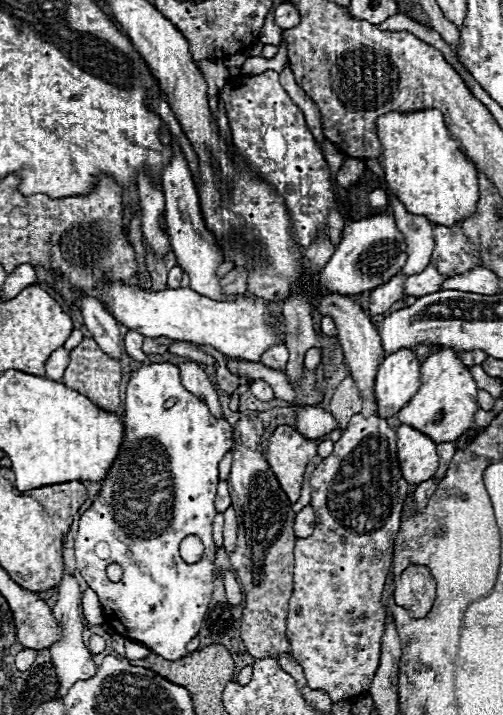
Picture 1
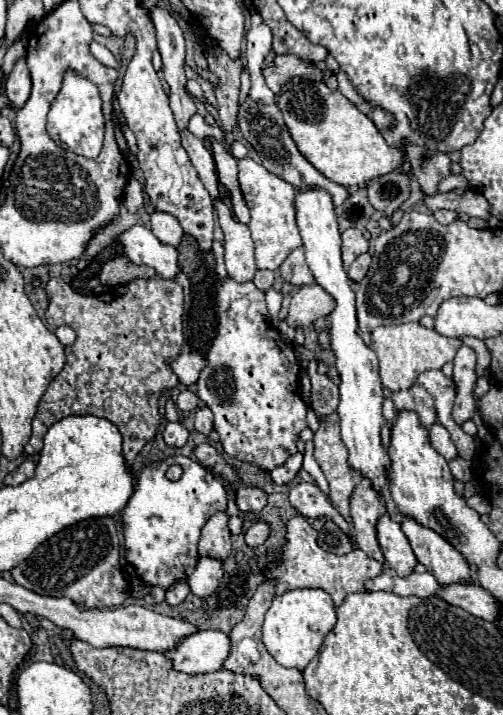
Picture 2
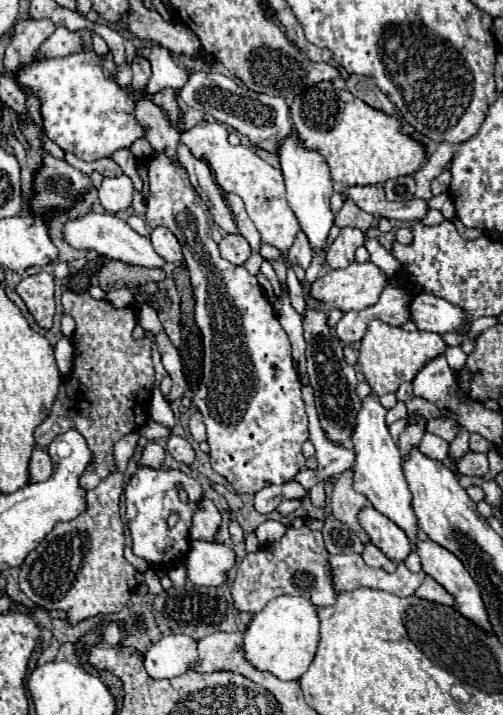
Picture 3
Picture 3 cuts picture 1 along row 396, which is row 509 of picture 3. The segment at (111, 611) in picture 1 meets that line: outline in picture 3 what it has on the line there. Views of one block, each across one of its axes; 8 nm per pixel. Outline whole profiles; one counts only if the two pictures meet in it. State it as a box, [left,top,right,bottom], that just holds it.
[124,466,204,570]

